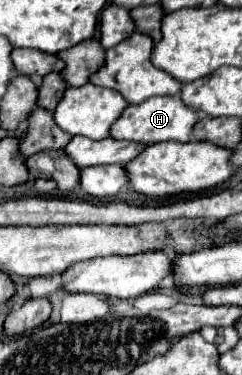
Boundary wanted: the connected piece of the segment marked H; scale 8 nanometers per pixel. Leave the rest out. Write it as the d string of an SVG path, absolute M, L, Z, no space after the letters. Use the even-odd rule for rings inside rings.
M152 97L140 105L128 105L128 109L122 113L120 121L112 125L112 137L114 139L126 139L126 141L138 141L138 143L158 143L158 141L190 141L192 139L192 127L198 121L198 111L188 107L182 97Z

